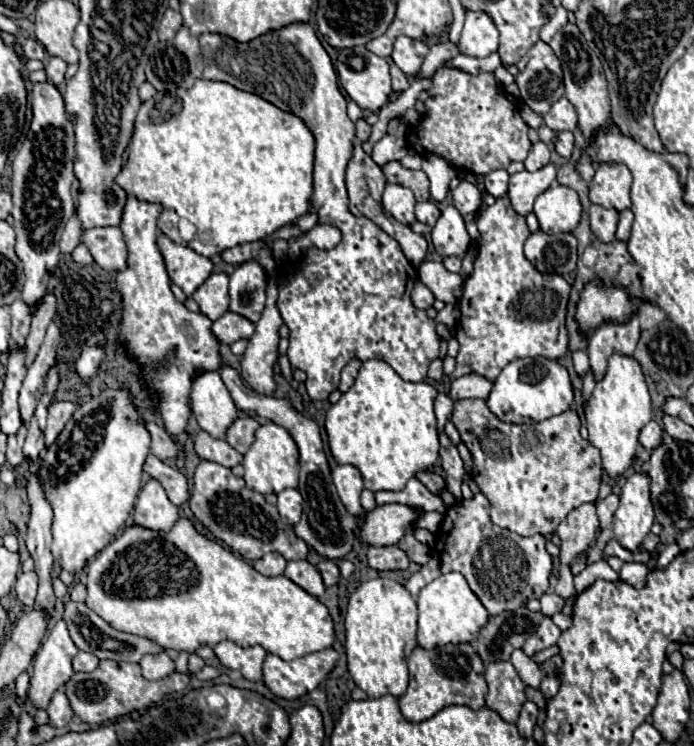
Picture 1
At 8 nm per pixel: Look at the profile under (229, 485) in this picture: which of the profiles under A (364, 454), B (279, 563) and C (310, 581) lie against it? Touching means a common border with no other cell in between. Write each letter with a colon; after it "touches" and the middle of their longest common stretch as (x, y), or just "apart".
A: apart
B: touches (270, 552)
C: touches (297, 559)

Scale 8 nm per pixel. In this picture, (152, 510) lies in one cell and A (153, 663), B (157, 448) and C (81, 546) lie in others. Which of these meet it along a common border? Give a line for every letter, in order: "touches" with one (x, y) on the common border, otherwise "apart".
A: apart
B: apart
C: touches (134, 502)

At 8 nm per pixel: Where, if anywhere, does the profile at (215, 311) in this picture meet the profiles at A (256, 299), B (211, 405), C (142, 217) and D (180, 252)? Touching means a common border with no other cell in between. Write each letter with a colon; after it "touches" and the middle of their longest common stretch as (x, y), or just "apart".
A: touches (228, 291)
B: apart
C: touches (206, 316)
D: touches (202, 282)

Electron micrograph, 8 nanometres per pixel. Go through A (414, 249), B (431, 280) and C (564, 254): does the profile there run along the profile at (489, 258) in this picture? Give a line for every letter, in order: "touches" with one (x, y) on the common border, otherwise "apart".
A: apart
B: touches (462, 292)
C: touches (535, 265)

